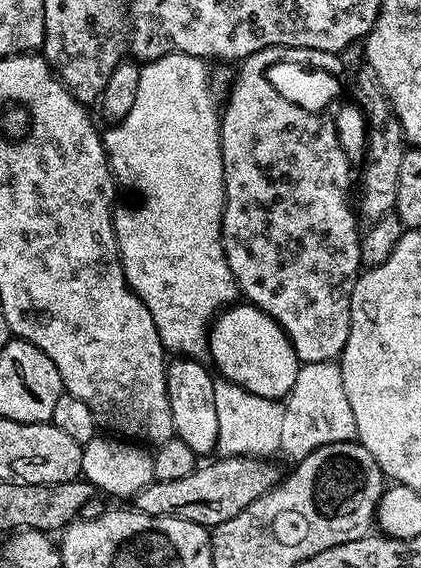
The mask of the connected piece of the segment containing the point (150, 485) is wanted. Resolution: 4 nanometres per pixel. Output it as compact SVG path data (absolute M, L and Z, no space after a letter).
M227 458L216 459L198 465L191 476L182 476L179 480L154 480L148 482L139 493L134 494L131 502L139 512L147 516L160 518L178 518L194 522L206 528L223 524L231 516L239 516L247 504L259 500L268 490L273 489L279 481L279 473L272 466L272 461L263 458Z

